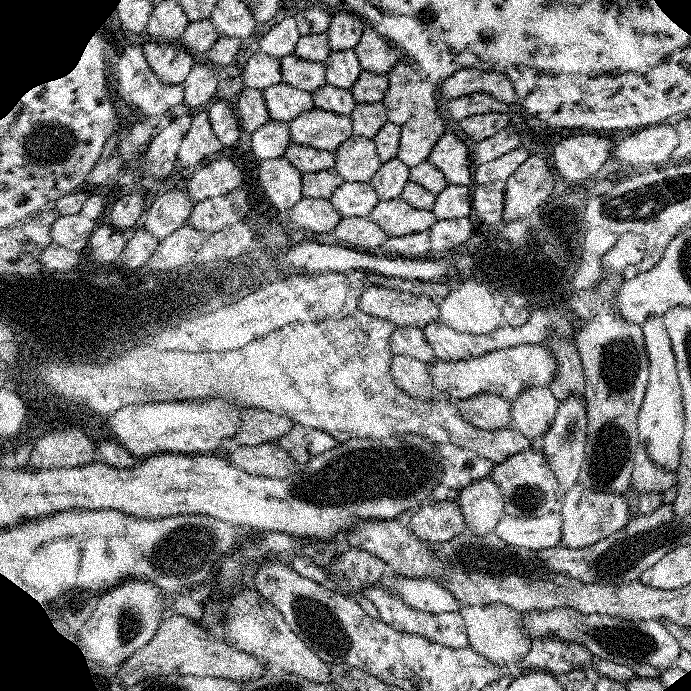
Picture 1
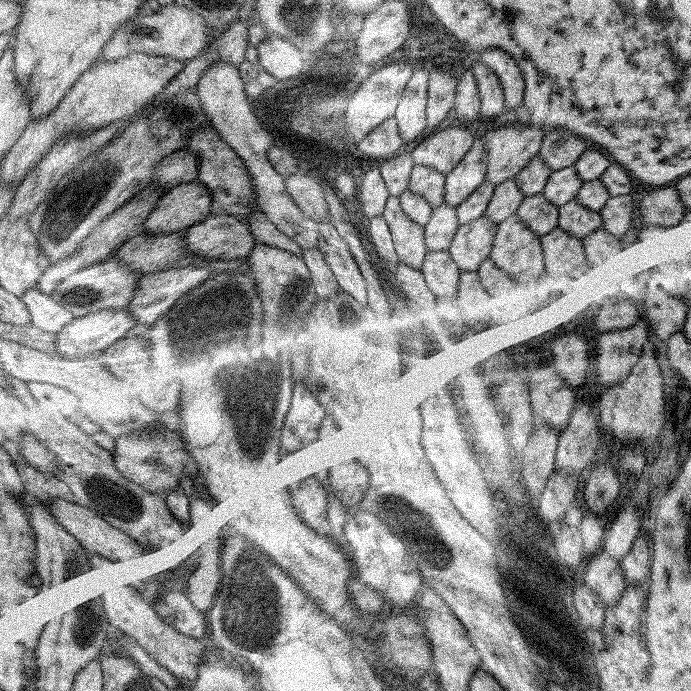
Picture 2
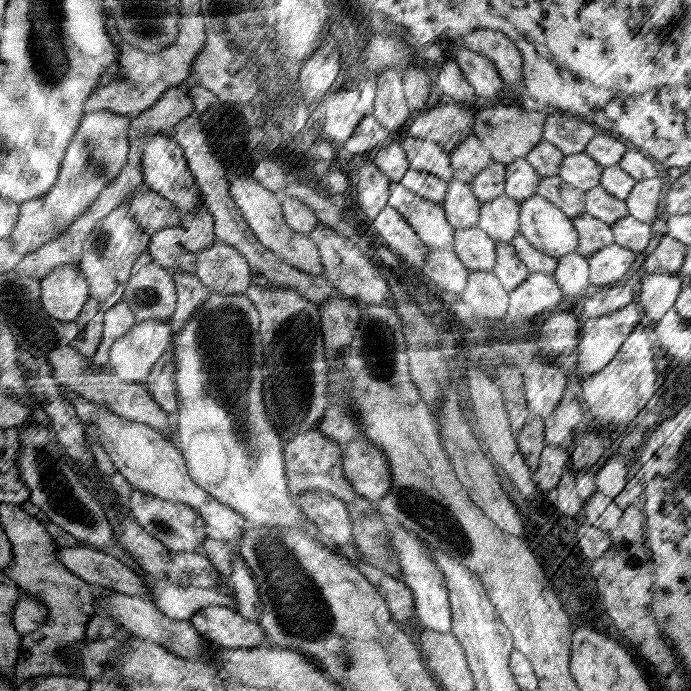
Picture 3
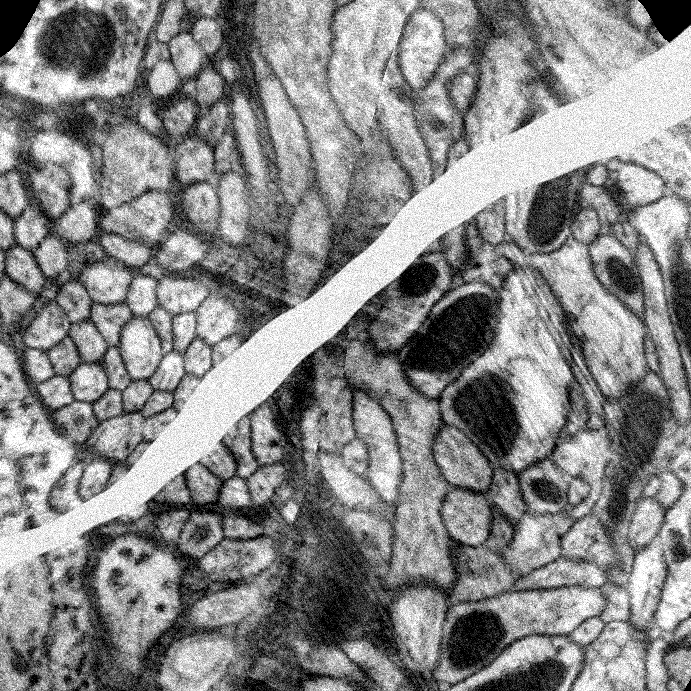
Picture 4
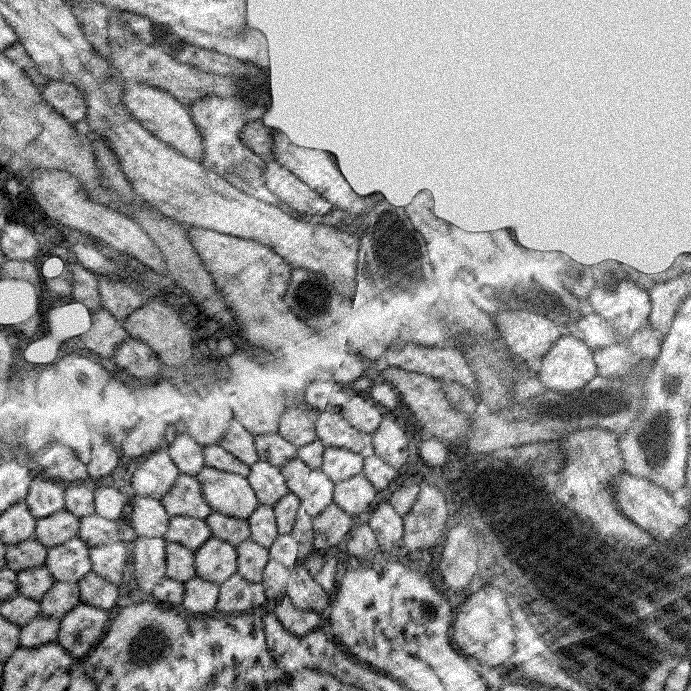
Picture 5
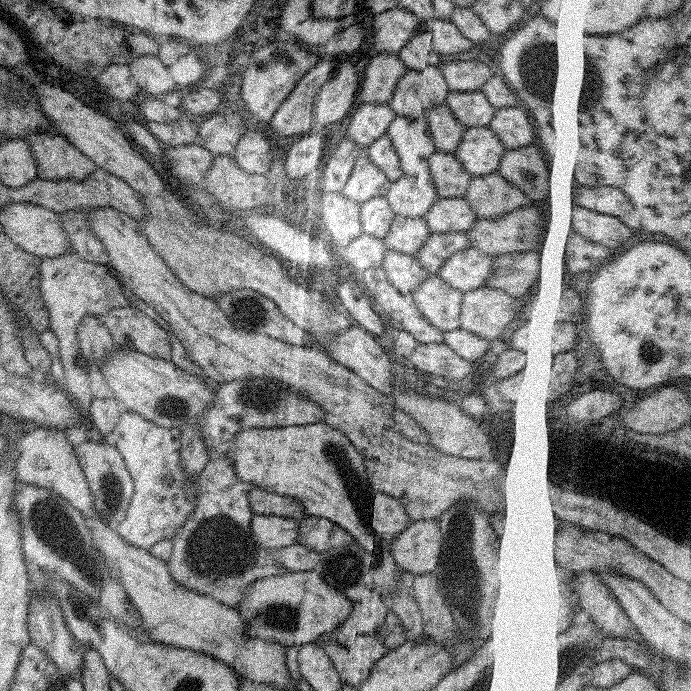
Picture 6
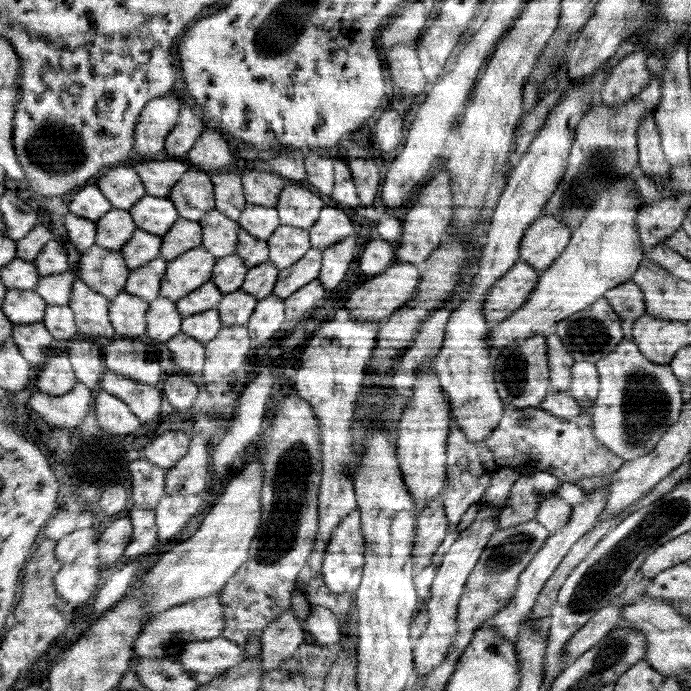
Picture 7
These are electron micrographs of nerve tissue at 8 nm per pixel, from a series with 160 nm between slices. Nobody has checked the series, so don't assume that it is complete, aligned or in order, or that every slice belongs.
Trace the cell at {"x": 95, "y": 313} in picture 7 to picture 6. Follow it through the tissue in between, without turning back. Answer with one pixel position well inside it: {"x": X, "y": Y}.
{"x": 393, "y": 27}

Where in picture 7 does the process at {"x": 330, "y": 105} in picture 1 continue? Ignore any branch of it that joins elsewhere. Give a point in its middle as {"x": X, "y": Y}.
{"x": 184, "y": 235}

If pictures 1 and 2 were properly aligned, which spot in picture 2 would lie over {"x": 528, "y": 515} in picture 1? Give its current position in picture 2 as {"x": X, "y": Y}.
{"x": 56, "y": 299}

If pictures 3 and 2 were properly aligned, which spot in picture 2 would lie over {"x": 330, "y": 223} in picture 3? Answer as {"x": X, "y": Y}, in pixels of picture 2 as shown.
{"x": 332, "y": 214}

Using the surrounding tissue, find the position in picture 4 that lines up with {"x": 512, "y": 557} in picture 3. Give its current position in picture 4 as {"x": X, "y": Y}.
{"x": 286, "y": 78}

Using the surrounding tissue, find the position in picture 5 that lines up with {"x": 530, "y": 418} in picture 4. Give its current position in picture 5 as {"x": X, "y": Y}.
{"x": 494, "y": 253}

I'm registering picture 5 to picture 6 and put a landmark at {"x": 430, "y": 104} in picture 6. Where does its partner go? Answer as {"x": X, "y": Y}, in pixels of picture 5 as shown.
{"x": 167, "y": 520}

